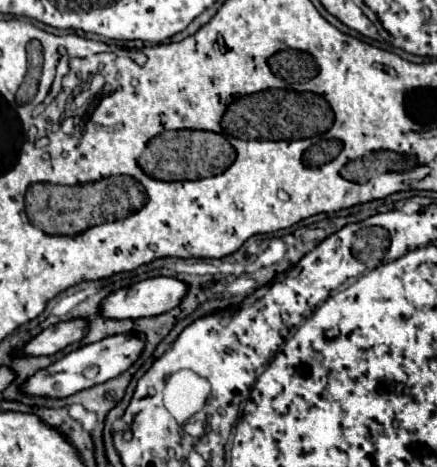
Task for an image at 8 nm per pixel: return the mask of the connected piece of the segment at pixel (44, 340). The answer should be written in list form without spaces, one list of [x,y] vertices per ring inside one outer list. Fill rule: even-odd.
[[[69,319],[47,327],[43,333],[33,337],[25,347],[25,355],[55,355],[63,347],[81,341],[85,337],[85,319]]]

